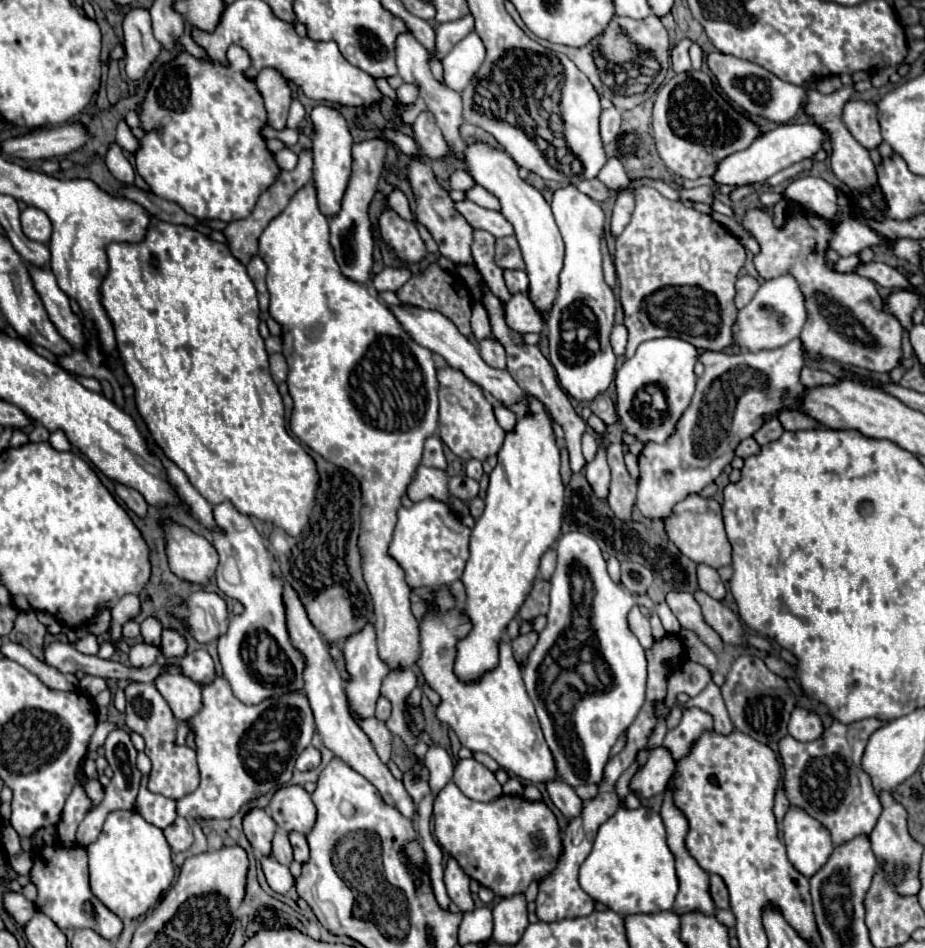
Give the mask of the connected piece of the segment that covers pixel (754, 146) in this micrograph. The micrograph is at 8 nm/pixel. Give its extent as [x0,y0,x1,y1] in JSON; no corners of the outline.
[711,123,825,187]

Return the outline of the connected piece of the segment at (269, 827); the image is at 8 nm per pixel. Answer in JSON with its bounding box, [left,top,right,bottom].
[243,809,277,855]

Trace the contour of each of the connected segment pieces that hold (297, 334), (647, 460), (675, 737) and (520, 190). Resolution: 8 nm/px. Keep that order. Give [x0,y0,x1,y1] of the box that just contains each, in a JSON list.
[[259,183,437,669],[637,339,803,519],[663,709,713,759],[469,141,563,313]]

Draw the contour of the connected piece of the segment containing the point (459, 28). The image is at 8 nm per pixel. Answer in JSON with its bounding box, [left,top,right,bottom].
[433,15,473,61]

